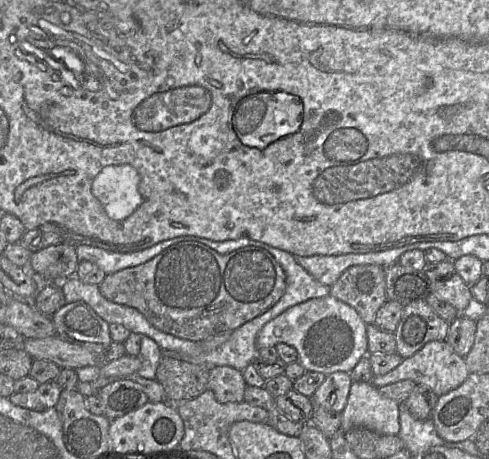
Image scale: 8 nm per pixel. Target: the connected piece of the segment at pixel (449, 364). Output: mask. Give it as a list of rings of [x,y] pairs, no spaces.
[[[446,340],[428,342],[411,357],[405,358],[399,366],[382,376],[374,376],[371,384],[377,388],[401,380],[412,380],[417,385],[430,388],[437,396],[444,395],[460,386],[468,377],[465,359],[458,355]]]

